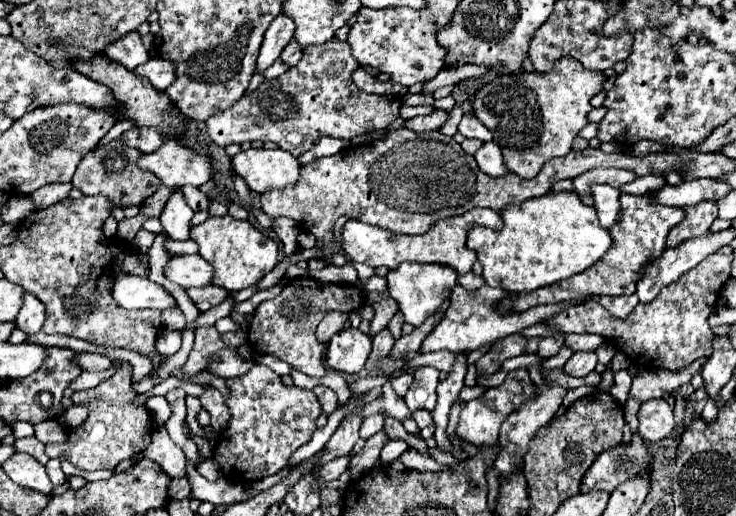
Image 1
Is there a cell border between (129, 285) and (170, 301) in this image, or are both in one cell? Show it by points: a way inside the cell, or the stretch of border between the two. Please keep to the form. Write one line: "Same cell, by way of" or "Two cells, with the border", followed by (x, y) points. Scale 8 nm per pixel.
Same cell, by way of (150, 293)

